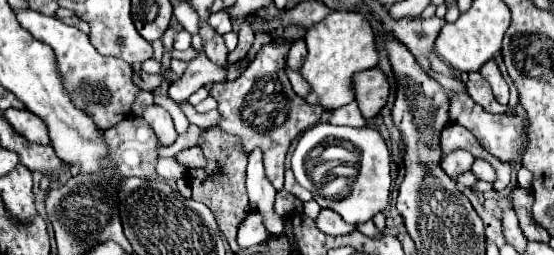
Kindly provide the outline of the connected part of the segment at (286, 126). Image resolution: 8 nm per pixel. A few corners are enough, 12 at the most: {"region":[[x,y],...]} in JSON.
{"region":[[286,43],[262,45],[236,81],[214,83],[218,127],[262,149],[284,187],[285,159],[324,113],[284,73]]}

